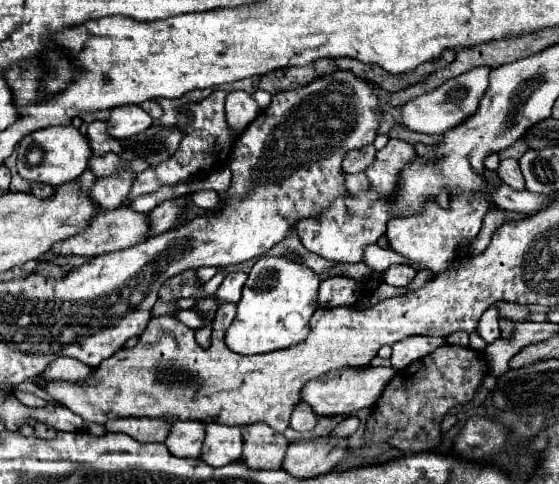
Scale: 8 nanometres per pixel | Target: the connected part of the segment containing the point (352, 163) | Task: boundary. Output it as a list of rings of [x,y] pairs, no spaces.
[[[372,144],[366,146],[366,148],[362,148],[362,150],[352,150],[352,152],[346,156],[346,160],[344,160],[344,170],[346,170],[348,174],[364,172],[364,170],[372,164],[374,158],[376,158],[376,148],[374,148]]]

